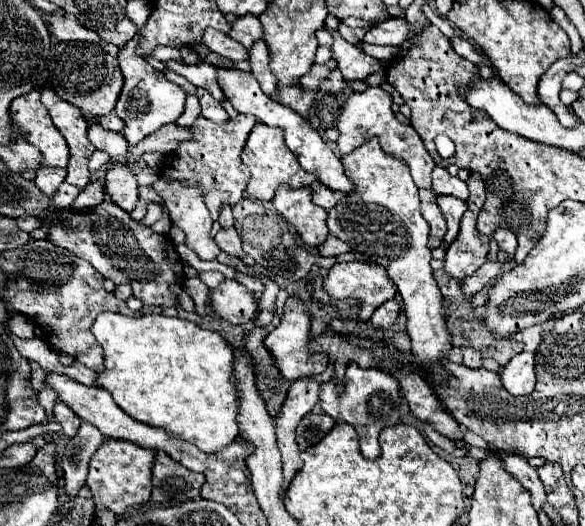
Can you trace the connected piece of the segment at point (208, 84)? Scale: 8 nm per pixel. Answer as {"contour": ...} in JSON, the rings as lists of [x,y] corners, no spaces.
{"contour":[[[167,60],[165,66],[177,74],[181,74],[183,78],[187,78],[191,84],[201,86],[205,90],[209,90],[213,94],[215,100],[223,100],[225,94],[223,90],[217,86],[217,78],[215,78],[215,66],[207,64],[207,62],[197,62],[197,64],[187,64],[185,60]]]}

